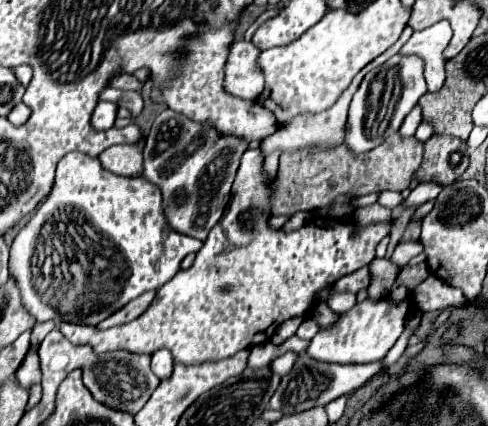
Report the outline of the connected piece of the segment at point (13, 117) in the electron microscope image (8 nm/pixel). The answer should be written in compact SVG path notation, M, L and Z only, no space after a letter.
M18 104L18 106L8 114L8 120L10 120L12 124L24 124L24 122L30 118L30 112L32 112L32 110L28 110L28 106Z

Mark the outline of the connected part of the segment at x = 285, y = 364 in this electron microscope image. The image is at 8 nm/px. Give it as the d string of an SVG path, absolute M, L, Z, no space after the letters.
M284 352L282 356L278 356L274 362L272 362L272 370L280 376L286 376L290 370L292 370L292 362L294 362L294 354L292 352Z

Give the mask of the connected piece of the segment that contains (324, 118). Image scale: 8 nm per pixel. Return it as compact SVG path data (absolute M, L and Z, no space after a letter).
M406 26L406 28L404 28L404 32L402 32L402 36L398 38L398 42L396 42L392 48L388 48L382 56L378 56L372 64L368 64L368 66L365 66L360 70L360 72L358 72L358 74L353 78L350 86L342 93L336 103L329 110L317 114L300 114L300 118L294 118L292 122L288 122L288 126L280 126L272 136L264 138L264 142L262 142L264 156L266 156L266 154L270 154L270 152L272 152L272 150L276 150L276 148L282 148L282 152L286 152L286 150L300 150L300 148L308 148L308 146L314 146L314 144L316 144L316 139L318 139L318 146L320 146L320 148L332 148L332 146L336 146L338 142L342 142L342 138L345 136L344 124L346 124L347 121L348 104L350 104L360 82L362 82L364 76L369 72L369 70L376 68L376 66L380 66L380 64L384 64L390 56L398 54L400 50L396 50L396 46L398 46L398 44L404 44L404 42L412 36L413 32L414 30L410 26Z

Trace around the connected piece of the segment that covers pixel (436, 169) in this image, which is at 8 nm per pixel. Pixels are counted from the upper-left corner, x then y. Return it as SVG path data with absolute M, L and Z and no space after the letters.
M434 134L424 144L424 162L416 172L420 182L434 180L438 184L456 182L468 168L468 144L466 140Z

